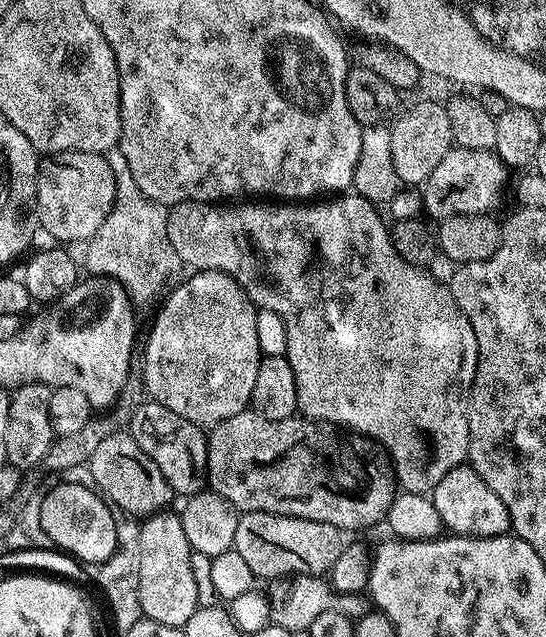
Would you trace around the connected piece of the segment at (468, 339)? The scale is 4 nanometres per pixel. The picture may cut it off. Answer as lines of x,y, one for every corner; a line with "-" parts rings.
342,193
325,201
302,201
297,205
270,205
265,207
262,201
242,201
237,205
219,205
218,203
197,203
185,199
183,203
175,203
167,210
168,241
178,255
179,260
187,263
194,271
223,271
238,280
244,293
259,309
272,309
272,313
280,313
284,325
288,329
288,349
286,360
292,365
292,373
296,373
296,401
298,411
305,418
320,423
332,423
342,429
366,435
375,439
386,448
394,465
394,477
402,491
411,491
417,495
433,492
436,485
452,469
463,466
467,462
470,450
468,441
468,413
470,412
470,390
476,377
478,350
476,349
476,333
472,333
472,325
468,325
468,317
456,305
449,286
442,283
429,270
412,265
396,253
390,240
390,228
378,216
379,208
365,197
355,193

